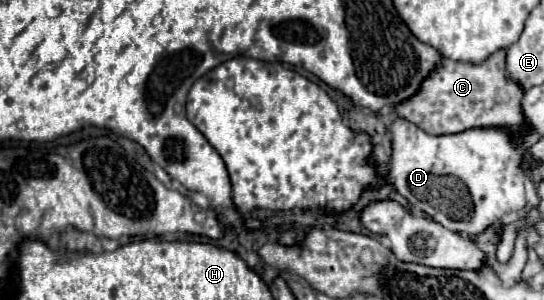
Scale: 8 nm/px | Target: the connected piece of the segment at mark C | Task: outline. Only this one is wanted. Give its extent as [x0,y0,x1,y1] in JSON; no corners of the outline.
[397,49,527,139]

